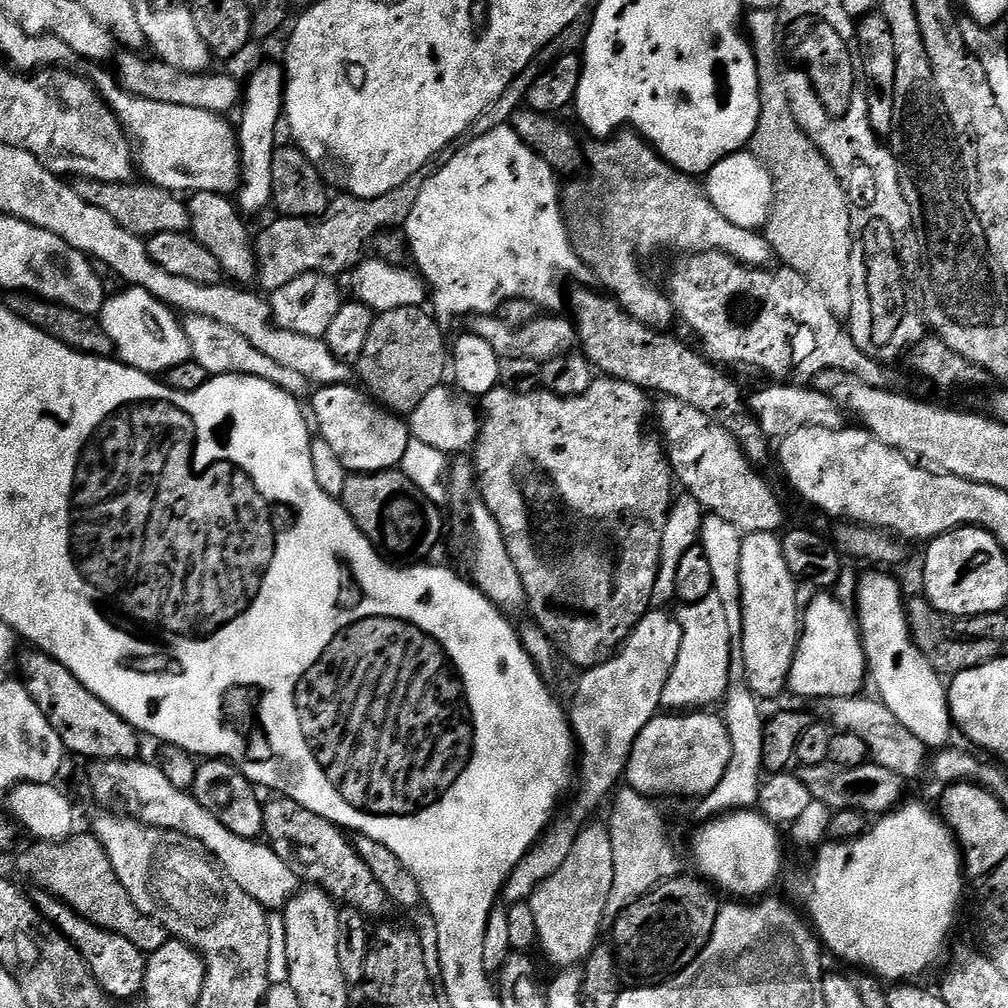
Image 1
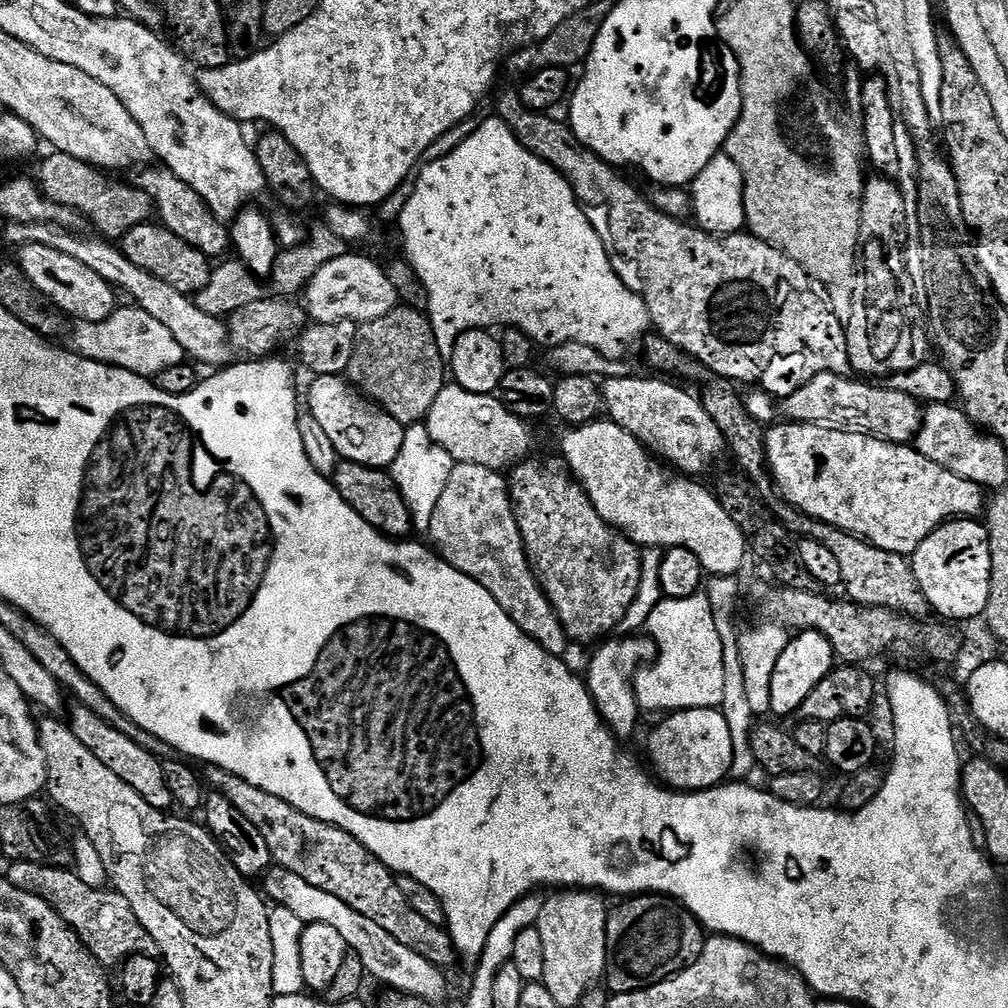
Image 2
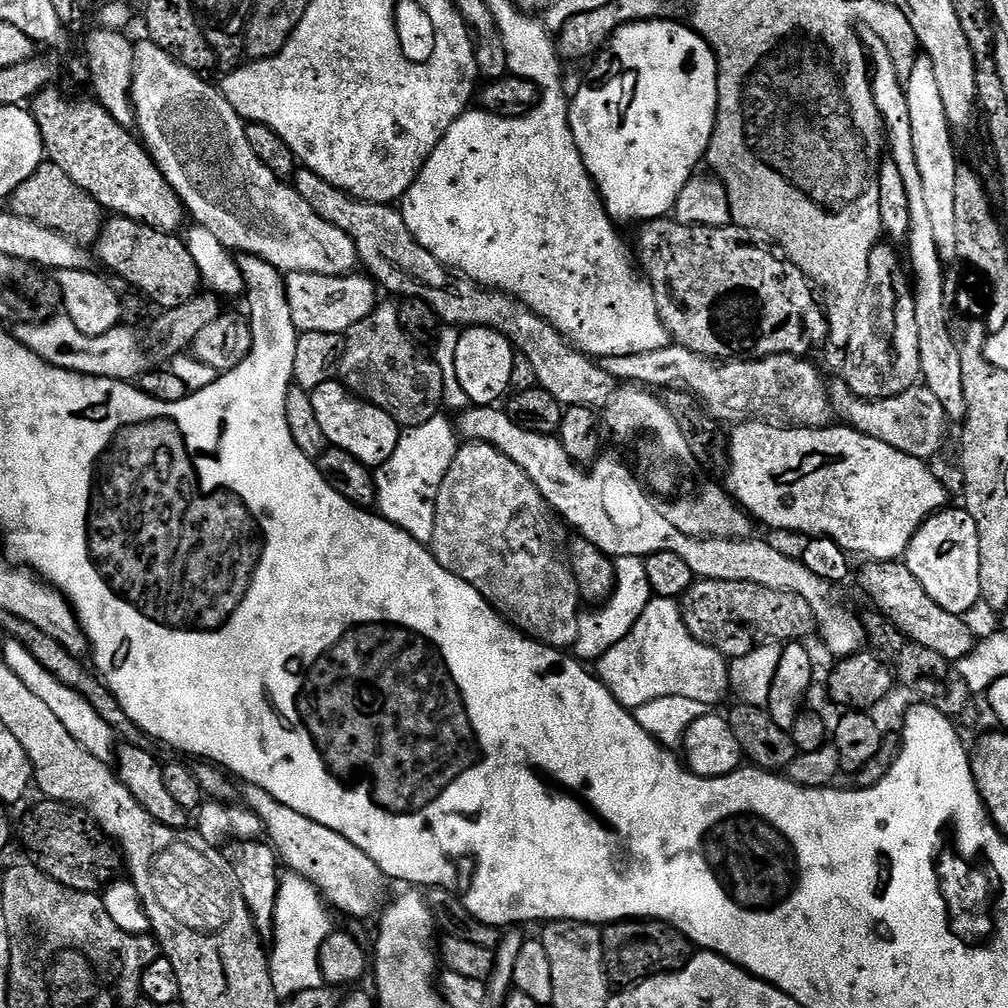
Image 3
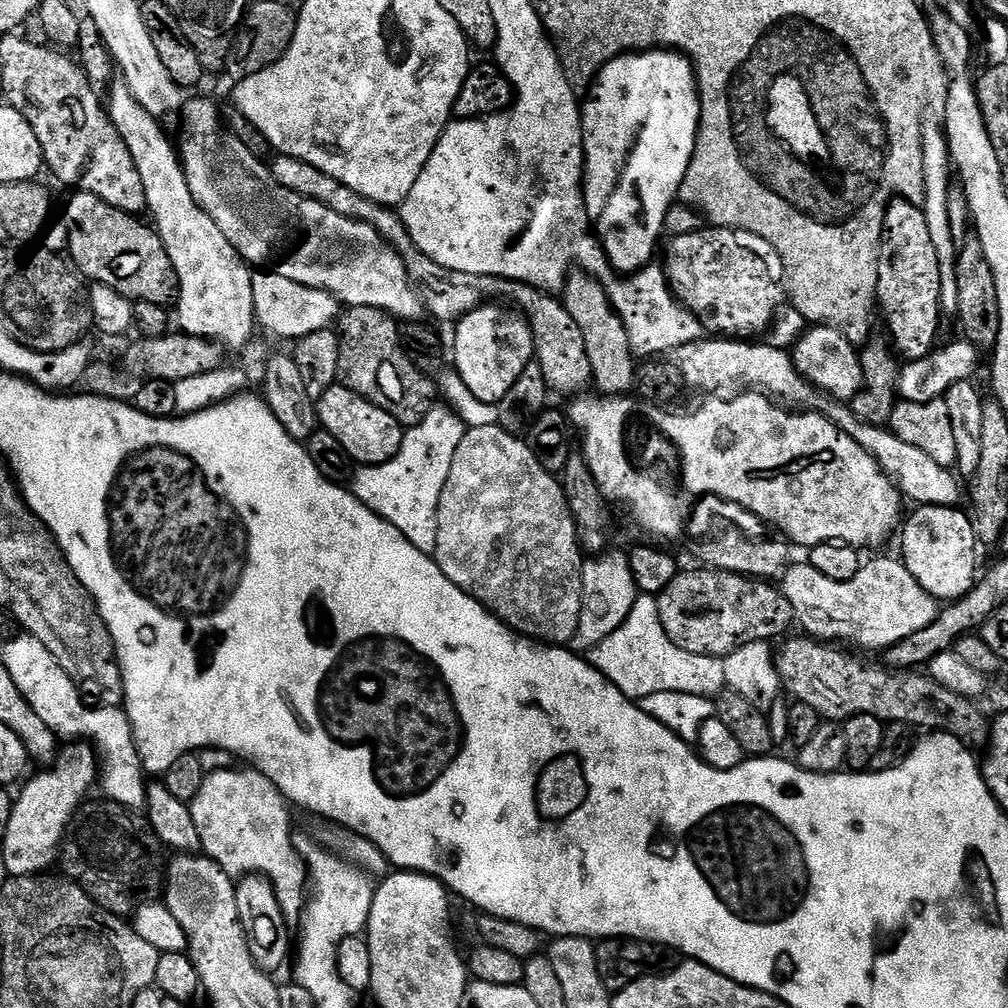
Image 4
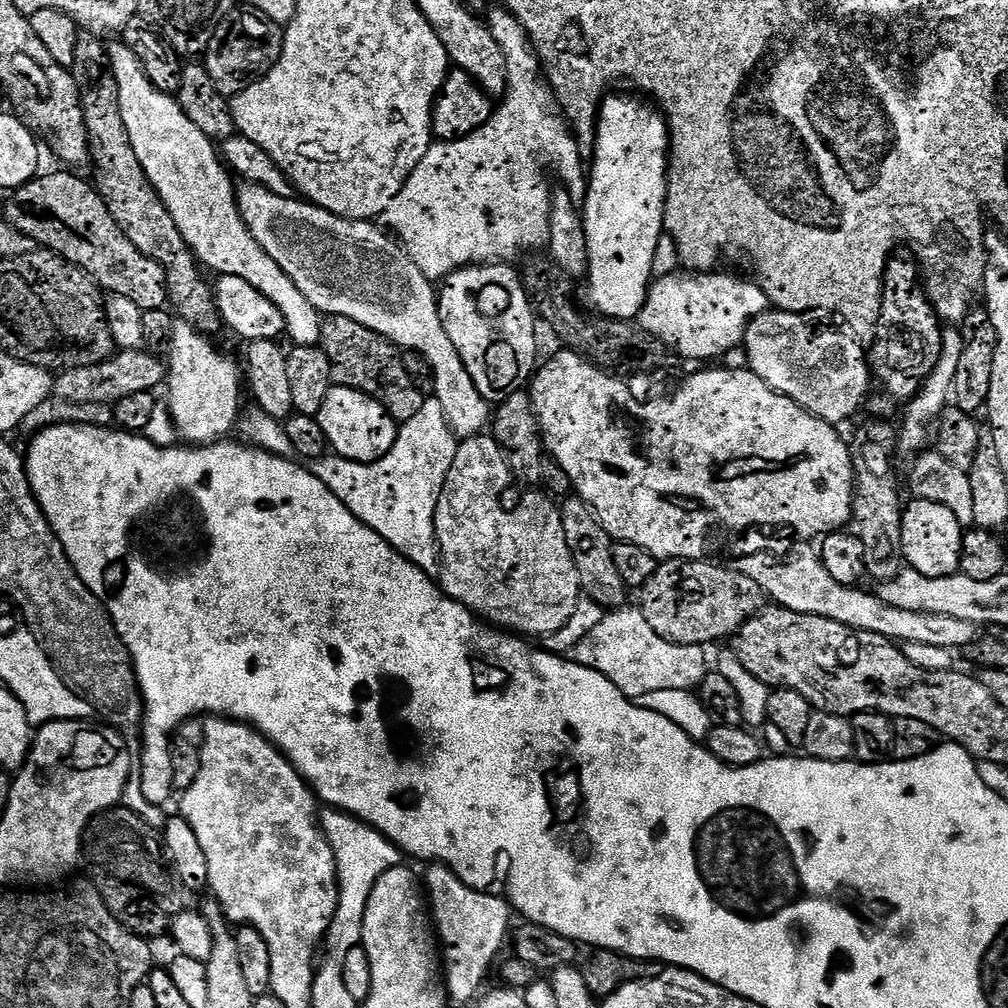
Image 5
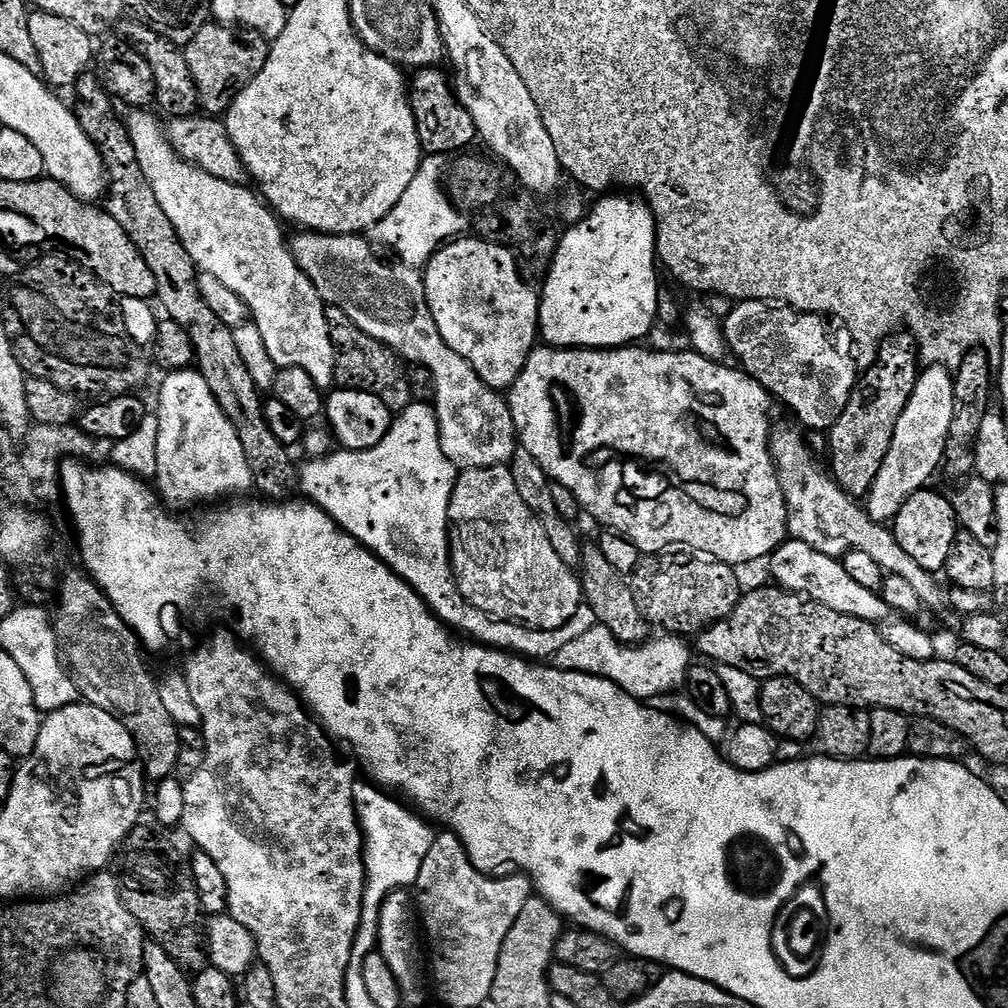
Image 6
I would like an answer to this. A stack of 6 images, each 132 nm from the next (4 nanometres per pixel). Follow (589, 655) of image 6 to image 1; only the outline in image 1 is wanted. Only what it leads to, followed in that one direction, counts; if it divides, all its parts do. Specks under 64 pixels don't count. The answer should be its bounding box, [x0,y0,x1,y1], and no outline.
[662,594,731,710]

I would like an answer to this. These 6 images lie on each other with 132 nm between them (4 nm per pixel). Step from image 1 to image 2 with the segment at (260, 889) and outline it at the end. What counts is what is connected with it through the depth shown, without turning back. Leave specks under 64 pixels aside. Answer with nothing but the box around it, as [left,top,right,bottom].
[262,866,448,1006]

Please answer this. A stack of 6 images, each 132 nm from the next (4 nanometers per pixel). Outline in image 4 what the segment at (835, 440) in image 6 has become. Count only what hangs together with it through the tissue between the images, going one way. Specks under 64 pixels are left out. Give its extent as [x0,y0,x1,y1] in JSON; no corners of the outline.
[876,198,942,361]

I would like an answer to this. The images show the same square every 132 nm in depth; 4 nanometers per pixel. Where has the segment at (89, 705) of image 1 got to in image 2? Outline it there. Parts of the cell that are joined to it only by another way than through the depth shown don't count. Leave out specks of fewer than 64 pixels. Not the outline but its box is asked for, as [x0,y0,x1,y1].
[66,704,172,810]

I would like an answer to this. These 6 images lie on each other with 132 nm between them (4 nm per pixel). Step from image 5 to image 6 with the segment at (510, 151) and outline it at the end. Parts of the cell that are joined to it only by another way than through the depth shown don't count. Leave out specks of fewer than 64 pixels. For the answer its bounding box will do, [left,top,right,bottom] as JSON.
[370,155,465,269]

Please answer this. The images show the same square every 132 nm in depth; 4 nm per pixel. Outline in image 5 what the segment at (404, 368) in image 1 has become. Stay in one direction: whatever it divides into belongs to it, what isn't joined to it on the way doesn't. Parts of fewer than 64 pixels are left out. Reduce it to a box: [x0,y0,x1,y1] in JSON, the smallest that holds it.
[322,316,426,422]

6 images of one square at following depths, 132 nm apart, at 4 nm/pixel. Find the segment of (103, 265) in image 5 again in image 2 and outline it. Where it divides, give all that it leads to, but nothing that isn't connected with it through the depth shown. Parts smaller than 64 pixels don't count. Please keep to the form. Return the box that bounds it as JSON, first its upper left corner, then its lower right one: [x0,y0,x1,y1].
[122,222,214,296]

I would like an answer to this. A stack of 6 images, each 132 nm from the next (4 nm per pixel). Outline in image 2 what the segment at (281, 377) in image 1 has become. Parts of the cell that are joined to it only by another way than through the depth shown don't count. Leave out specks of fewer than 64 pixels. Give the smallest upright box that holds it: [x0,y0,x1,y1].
[4,224,234,370]

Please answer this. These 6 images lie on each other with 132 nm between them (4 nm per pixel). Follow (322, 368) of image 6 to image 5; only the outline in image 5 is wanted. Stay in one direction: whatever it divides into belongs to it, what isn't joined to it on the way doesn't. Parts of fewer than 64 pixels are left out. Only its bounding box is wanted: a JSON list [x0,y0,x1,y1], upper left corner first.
[108,45,322,345]

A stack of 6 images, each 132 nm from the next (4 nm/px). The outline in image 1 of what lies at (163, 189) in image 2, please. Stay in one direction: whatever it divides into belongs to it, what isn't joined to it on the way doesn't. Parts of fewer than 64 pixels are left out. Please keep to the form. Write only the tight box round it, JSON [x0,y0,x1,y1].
[187,192,257,286]

